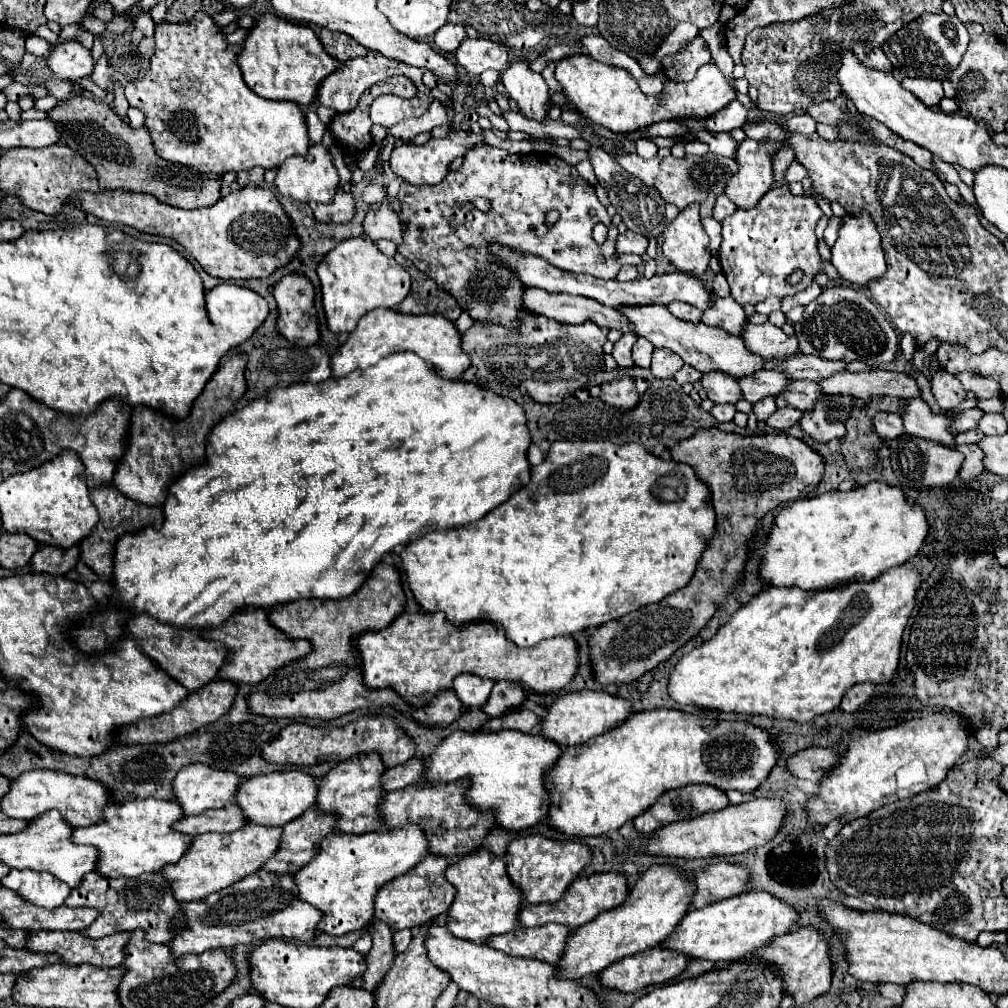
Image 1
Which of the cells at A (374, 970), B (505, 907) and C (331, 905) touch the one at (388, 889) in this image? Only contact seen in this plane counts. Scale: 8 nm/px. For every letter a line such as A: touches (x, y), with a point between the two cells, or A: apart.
A: touches (384, 923)
B: touches (451, 885)
C: touches (394, 878)

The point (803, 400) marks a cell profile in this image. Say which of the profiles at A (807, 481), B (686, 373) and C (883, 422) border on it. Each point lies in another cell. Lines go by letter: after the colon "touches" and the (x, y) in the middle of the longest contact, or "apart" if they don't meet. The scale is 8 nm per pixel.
A: apart
B: apart
C: apart

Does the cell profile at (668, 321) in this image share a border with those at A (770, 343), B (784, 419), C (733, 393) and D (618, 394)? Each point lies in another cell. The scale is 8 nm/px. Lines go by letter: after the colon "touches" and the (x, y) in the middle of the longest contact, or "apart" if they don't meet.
A: touches (750, 349)
B: apart
C: touches (721, 373)
D: apart

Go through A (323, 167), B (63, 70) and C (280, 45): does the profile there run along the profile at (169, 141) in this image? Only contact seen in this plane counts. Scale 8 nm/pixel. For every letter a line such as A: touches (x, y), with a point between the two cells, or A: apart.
A: touches (294, 155)
B: apart
C: touches (255, 92)

